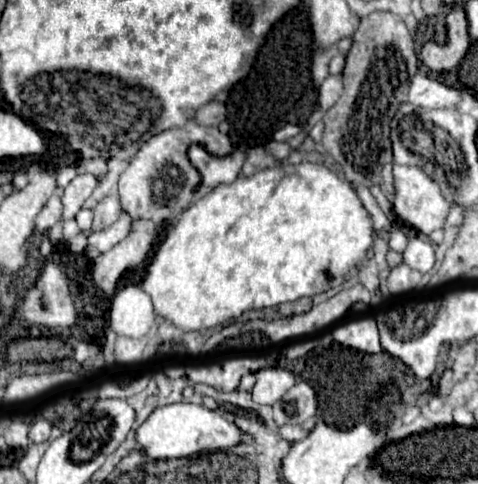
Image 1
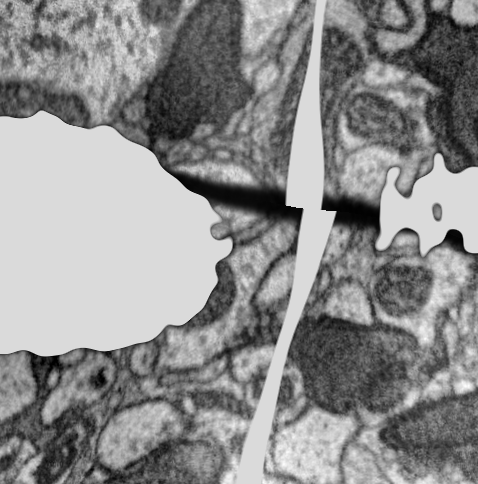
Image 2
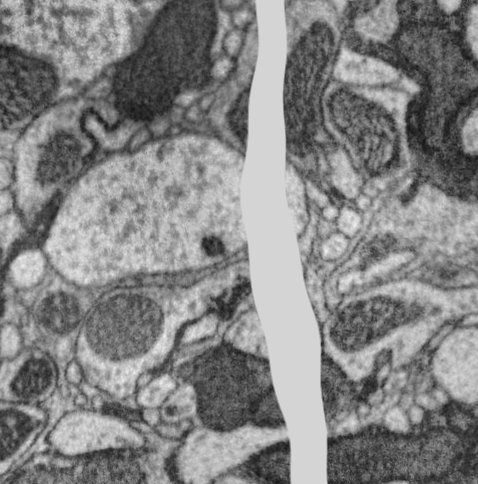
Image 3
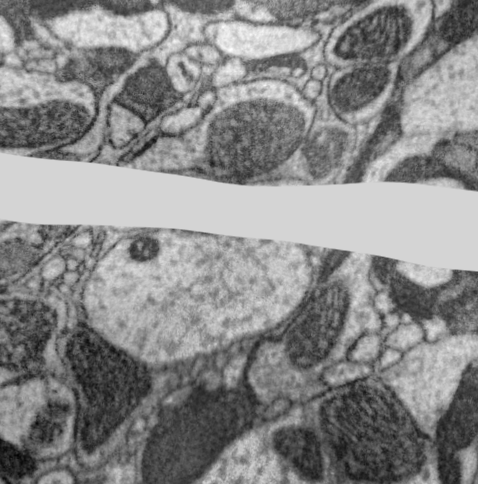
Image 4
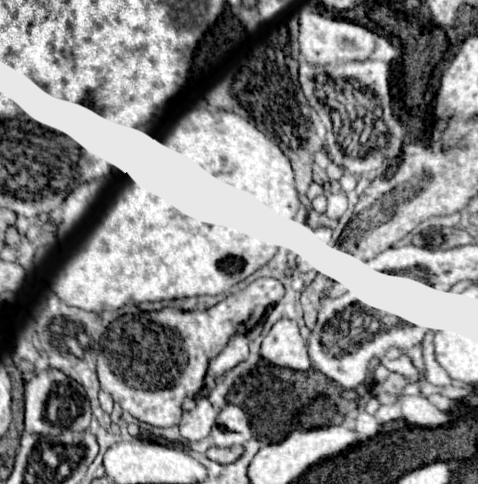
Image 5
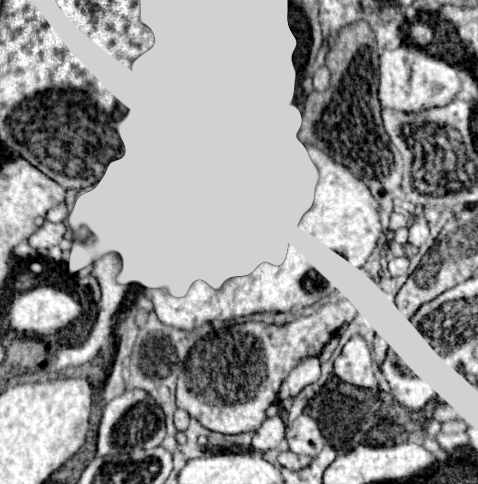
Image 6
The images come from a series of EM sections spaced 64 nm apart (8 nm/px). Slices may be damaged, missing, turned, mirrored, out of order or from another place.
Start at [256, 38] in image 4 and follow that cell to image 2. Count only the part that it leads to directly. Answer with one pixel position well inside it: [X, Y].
[130, 436]

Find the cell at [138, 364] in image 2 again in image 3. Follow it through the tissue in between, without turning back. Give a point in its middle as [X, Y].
[74, 374]

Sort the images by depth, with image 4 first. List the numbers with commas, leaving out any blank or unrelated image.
4, 6, 5, 3, 1, 2

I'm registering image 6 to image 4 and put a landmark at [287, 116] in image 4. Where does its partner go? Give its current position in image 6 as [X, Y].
[200, 391]

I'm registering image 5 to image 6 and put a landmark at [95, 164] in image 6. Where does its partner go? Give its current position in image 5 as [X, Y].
[48, 186]

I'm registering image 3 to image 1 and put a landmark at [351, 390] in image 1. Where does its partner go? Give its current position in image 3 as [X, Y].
[238, 394]

